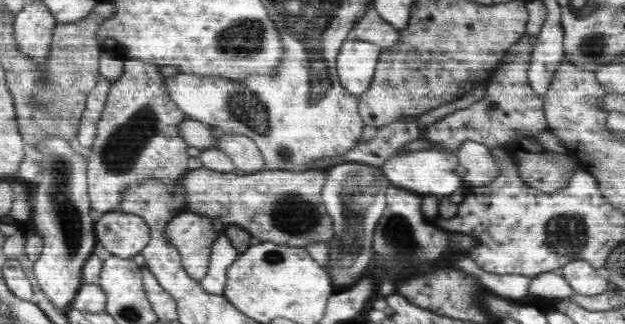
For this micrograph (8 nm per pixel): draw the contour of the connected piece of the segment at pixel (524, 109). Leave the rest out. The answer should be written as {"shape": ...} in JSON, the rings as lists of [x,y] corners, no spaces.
{"shape":[[[523,34],[521,42],[505,54],[505,62],[500,64],[500,68],[491,76],[488,82],[485,96],[468,106],[467,108],[456,110],[436,123],[422,129],[420,138],[436,142],[441,146],[450,148],[453,151],[463,145],[465,141],[480,142],[488,147],[501,147],[509,144],[515,136],[527,136],[543,131],[546,126],[546,118],[543,110],[543,99],[528,83],[528,68],[536,37]]]}

